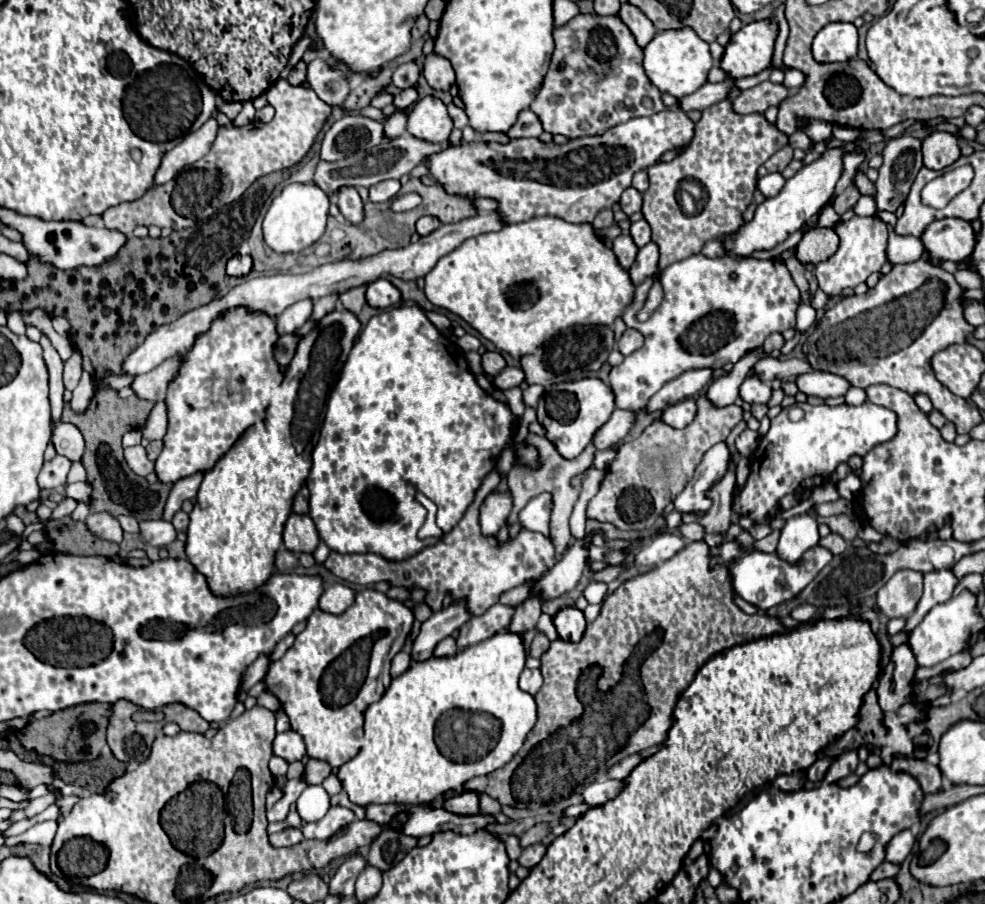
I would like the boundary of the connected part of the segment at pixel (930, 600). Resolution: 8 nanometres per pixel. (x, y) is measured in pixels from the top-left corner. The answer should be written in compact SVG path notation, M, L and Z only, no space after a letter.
M944 570L944 572L928 572L924 574L924 594L916 606L916 612L908 618L904 632L914 630L922 618L936 606L942 604L946 600L952 598L952 592L958 584L958 578L952 576L952 570Z

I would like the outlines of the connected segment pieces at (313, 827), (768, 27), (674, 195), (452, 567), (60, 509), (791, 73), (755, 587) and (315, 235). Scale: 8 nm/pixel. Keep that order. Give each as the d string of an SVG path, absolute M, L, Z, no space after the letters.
M330 806L330 810L326 812L326 816L318 822L312 824L304 824L302 832L306 838L312 840L326 840L330 836L334 836L340 828L348 826L354 820L354 812L342 806Z
M772 18L750 22L730 36L722 70L732 78L754 76L772 64L778 22Z
M734 90L726 100L702 110L702 118L694 128L694 138L684 154L672 162L660 162L648 168L650 188L644 192L642 214L652 228L652 240L660 246L660 268L672 264L672 260L684 260L698 254L708 240L716 240L722 234L736 232L740 228L742 212L752 202L756 190L758 168L780 148L788 144L788 136L766 120L764 114L736 114L732 112L732 100L738 96Z
M492 470L480 490L476 492L474 502L468 506L464 518L454 526L452 532L444 534L434 546L424 548L420 554L402 560L402 562L388 562L386 558L378 554L340 554L330 552L324 566L338 578L352 582L352 584L376 584L380 580L388 580L392 586L404 586L404 588L422 588L426 590L426 604L436 612L442 608L442 600L446 592L452 592L454 600L466 598L468 610L474 616L484 614L490 606L494 606L502 592L522 586L528 580L542 578L556 562L556 552L548 536L538 532L524 532L516 538L508 538L502 548L498 548L496 536L480 536L480 524L478 524L478 508L484 502L484 498L490 494L492 488L500 484L501 477L496 470Z
M66 498L64 502L60 502L54 512L52 512L52 518L58 520L58 518L64 518L64 516L70 516L74 512L74 508L78 506L78 500L72 500L72 498Z
M786 70L784 72L784 82L782 82L784 88L798 90L798 88L804 86L804 82L806 82L806 74L804 72L800 72L800 70Z
M814 546L810 548L802 560L798 564L788 564L784 560L780 560L774 552L750 552L746 556L734 558L730 564L730 578L732 578L732 588L738 596L742 596L748 604L760 608L760 610L768 610L772 606L778 606L782 602L792 600L796 594L800 594L802 588L806 588L816 574L832 560L832 552L822 548L822 546Z
M290 184L274 198L264 218L264 240L274 252L302 252L304 248L318 242L326 228L328 218L328 196L314 184Z

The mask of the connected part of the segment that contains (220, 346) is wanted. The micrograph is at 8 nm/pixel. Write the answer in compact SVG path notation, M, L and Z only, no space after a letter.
M238 306L238 308L230 308L230 310L224 310L212 324L210 324L210 328L206 330L206 332L202 332L202 334L198 334L196 336L196 340L194 340L194 344L188 348L188 352L184 352L182 354L182 358L180 358L180 368L178 368L178 374L172 378L172 382L168 384L168 388L166 388L166 412L168 412L168 432L166 432L166 436L164 436L164 450L162 450L162 454L158 456L158 460L156 460L156 474L158 474L158 478L162 480L162 482L178 482L178 480L182 480L182 478L186 478L186 476L192 476L192 474L196 474L196 472L210 472L212 470L212 466L238 442L238 438L260 418L264 418L266 416L266 408L268 408L268 404L270 404L270 398L272 398L272 394L274 394L274 388L278 388L280 386L280 382L284 380L284 372L280 370L280 366L278 366L278 362L276 362L276 358L274 358L274 348L276 348L276 342L278 342L278 332L276 332L276 320L272 318L272 316L268 316L268 314L264 314L264 312L250 312L248 308L244 308L244 306Z

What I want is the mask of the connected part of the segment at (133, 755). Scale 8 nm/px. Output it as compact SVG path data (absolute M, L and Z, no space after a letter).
M118 700L112 706L112 720L108 726L108 746L122 762L144 762L156 738L158 722L134 722L132 714L140 710L128 700Z

